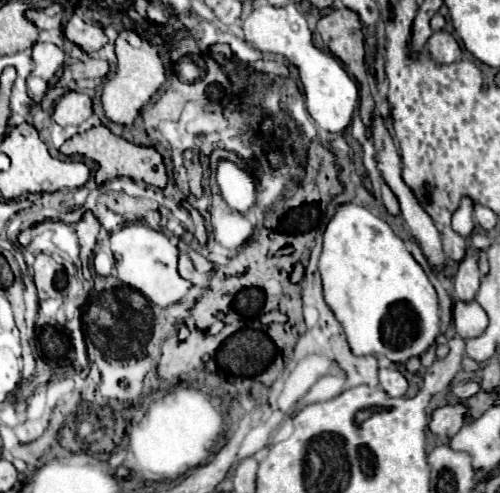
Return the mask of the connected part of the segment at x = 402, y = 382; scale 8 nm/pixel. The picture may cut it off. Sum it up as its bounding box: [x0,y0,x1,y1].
[380,368,408,396]

